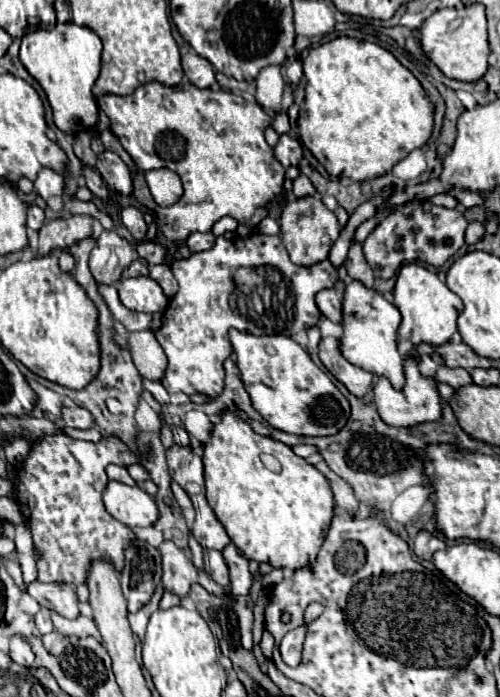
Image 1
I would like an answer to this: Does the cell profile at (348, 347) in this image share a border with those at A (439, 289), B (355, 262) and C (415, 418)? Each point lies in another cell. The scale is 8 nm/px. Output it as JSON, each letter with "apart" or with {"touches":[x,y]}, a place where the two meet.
{"A":{"touches":[400,319]},"B":{"touches":[362,283]},"C":{"touches":[389,380]}}

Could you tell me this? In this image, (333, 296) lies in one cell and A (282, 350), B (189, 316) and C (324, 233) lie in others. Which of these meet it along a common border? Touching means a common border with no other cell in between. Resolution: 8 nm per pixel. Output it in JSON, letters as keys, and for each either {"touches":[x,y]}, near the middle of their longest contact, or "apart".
{"A":"apart","B":{"touches":[315,296]},"C":"apart"}

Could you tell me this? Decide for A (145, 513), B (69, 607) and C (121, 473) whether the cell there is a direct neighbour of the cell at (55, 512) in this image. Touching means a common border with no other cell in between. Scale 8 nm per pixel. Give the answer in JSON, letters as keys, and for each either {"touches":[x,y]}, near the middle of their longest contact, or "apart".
{"A":{"touches":[109,512]},"B":{"touches":[56,582]},"C":{"touches":[114,464]}}

